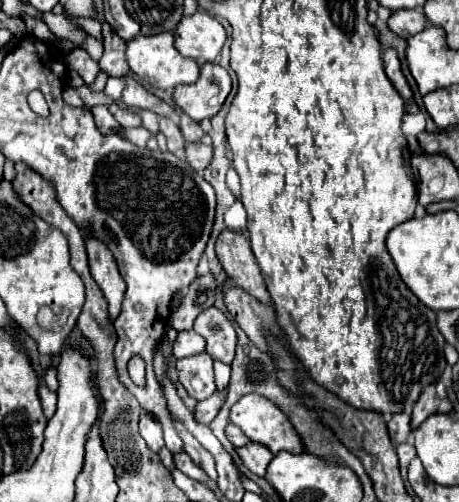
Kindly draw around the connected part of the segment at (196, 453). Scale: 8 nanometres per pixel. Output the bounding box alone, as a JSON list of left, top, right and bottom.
[172,417,218,481]

